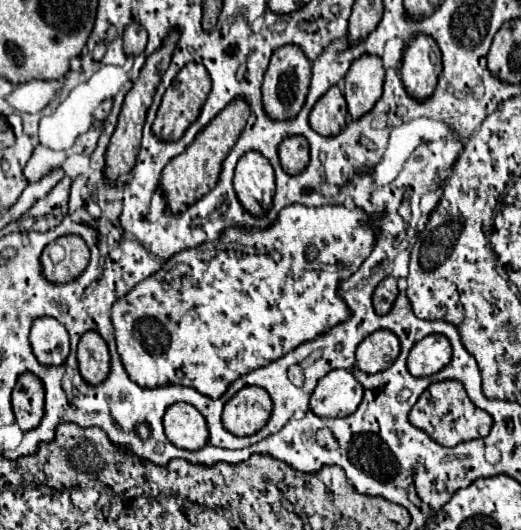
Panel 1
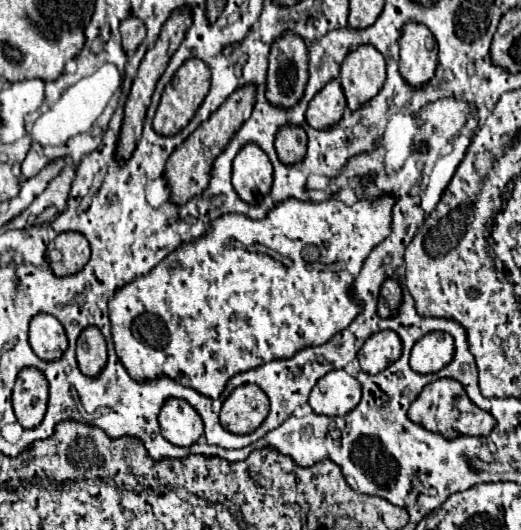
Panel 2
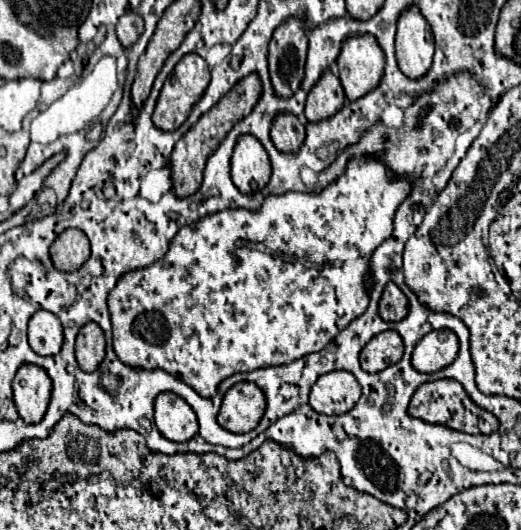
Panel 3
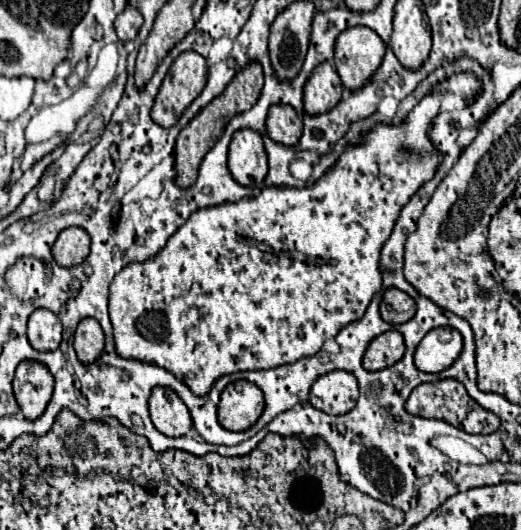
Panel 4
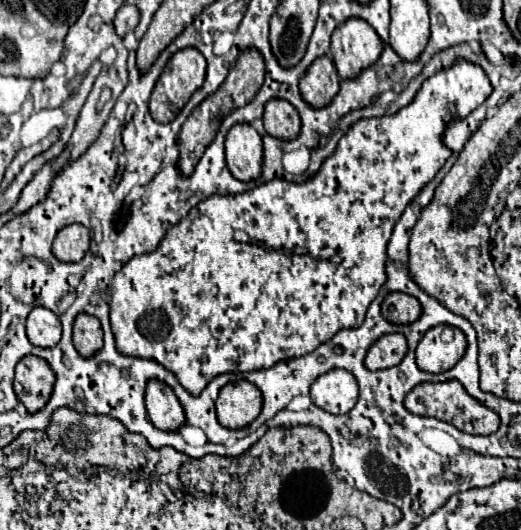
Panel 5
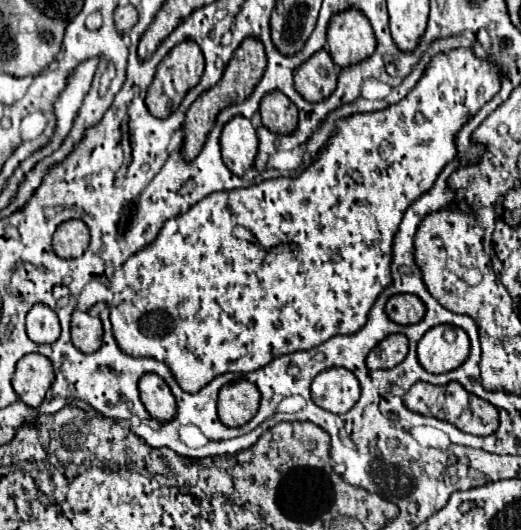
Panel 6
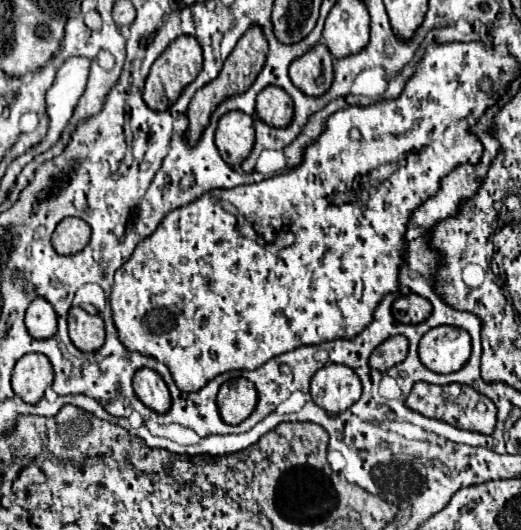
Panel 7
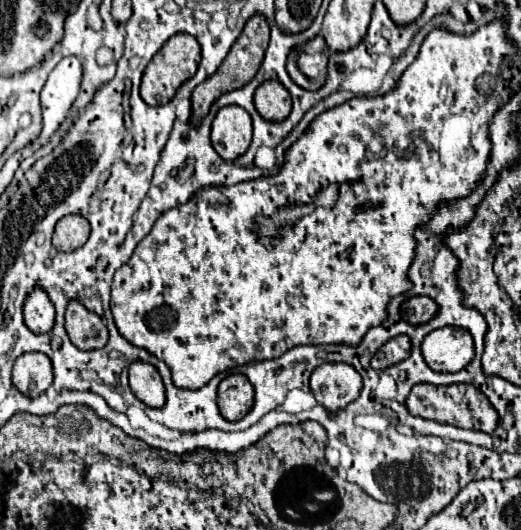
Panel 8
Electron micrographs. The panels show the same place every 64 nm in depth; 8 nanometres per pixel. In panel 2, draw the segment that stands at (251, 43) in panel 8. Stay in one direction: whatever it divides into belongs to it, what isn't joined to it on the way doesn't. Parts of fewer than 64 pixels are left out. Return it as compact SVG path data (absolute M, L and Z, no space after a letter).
M240 88L236 90L204 124L200 124L200 128L196 128L196 132L192 132L192 136L188 136L188 140L176 148L176 152L168 158L166 162L166 170L164 170L164 178L168 182L170 188L170 198L176 206L184 206L190 198L200 196L208 184L210 184L210 174L214 168L214 160L224 152L224 148L228 146L228 142L232 140L232 136L240 130L240 126L250 118L252 106L254 106L254 88Z

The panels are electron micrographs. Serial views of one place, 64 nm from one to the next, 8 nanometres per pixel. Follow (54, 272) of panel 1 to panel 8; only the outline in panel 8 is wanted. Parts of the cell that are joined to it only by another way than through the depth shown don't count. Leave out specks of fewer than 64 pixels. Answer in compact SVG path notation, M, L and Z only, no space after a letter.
M64 216L54 230L52 244L60 252L72 252L80 248L90 236L90 224L82 216Z

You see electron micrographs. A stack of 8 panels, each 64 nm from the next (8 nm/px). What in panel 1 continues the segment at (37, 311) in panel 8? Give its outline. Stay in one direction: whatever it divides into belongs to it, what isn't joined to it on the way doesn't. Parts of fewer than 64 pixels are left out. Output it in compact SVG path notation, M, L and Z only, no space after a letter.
M38 318L32 324L30 344L42 366L62 366L70 354L68 330L54 318Z

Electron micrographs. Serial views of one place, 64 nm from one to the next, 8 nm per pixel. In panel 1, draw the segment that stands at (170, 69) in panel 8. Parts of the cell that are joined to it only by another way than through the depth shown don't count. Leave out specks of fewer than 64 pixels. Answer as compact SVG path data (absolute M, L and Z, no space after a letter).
M186 64L178 76L174 78L172 86L166 90L162 104L158 108L156 120L152 124L152 132L162 142L176 142L184 136L184 132L190 128L190 124L200 116L200 110L210 94L210 76L202 64Z

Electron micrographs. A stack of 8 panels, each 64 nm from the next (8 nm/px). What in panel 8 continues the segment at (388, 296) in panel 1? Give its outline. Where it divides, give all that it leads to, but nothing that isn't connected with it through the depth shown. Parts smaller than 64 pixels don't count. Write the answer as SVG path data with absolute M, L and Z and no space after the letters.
M412 296L400 306L400 314L410 324L424 324L436 314L438 306L428 296Z

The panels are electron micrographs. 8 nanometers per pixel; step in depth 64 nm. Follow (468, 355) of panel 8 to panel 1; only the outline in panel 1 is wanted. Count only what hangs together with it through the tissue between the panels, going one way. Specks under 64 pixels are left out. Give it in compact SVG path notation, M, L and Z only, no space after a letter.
M430 334L416 342L408 354L408 370L412 376L432 376L440 372L452 358L452 348L446 336Z

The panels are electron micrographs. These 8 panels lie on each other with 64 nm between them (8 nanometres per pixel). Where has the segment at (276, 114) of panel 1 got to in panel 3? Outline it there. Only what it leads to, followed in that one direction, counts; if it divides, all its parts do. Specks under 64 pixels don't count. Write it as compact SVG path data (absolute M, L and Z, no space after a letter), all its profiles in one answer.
M286 20L276 28L270 40L268 68L274 94L280 98L290 98L300 90L304 80L308 38L300 20Z

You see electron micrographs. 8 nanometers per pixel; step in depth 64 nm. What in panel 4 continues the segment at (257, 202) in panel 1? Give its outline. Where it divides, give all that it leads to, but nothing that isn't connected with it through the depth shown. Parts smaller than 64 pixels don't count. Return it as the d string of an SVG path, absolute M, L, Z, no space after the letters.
M240 130L234 134L228 152L232 178L242 186L262 186L268 174L268 156L258 132Z

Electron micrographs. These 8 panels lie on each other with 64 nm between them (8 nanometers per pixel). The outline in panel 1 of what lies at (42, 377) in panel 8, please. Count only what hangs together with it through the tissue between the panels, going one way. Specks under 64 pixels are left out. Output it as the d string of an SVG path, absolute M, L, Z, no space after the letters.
M24 372L12 390L12 408L22 432L34 430L44 416L44 388L32 374Z

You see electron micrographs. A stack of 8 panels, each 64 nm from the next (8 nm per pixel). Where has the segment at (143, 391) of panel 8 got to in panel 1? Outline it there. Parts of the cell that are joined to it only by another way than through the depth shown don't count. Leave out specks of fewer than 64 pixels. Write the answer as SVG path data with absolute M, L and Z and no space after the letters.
M172 404L164 414L164 432L168 440L184 450L200 450L210 442L204 416L190 404Z

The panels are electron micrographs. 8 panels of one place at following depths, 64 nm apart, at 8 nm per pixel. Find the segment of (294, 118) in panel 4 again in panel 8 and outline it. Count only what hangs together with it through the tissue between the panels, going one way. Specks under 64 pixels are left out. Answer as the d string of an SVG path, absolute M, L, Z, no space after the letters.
M268 80L260 84L254 94L254 106L264 120L284 122L292 110L290 92L276 80Z

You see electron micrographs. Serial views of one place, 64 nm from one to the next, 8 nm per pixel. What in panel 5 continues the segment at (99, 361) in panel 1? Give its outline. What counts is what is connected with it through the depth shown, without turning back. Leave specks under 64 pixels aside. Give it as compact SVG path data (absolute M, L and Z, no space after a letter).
M80 314L74 322L74 348L80 356L90 358L102 348L102 326L98 318Z

